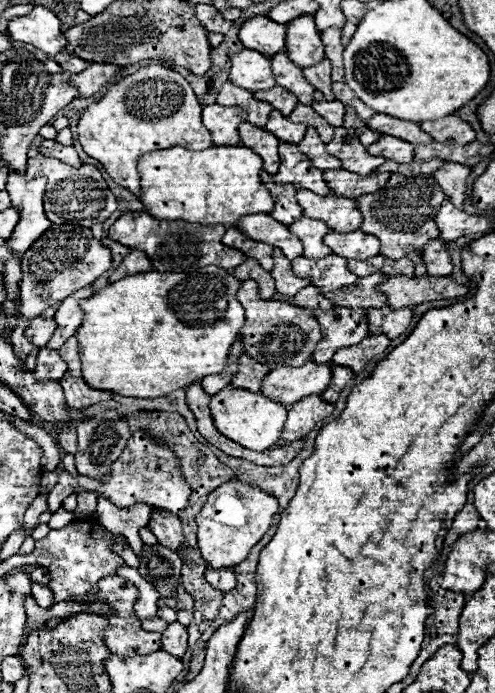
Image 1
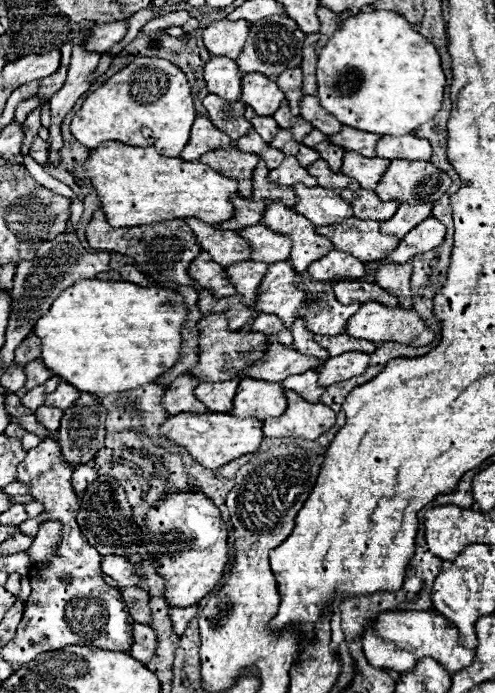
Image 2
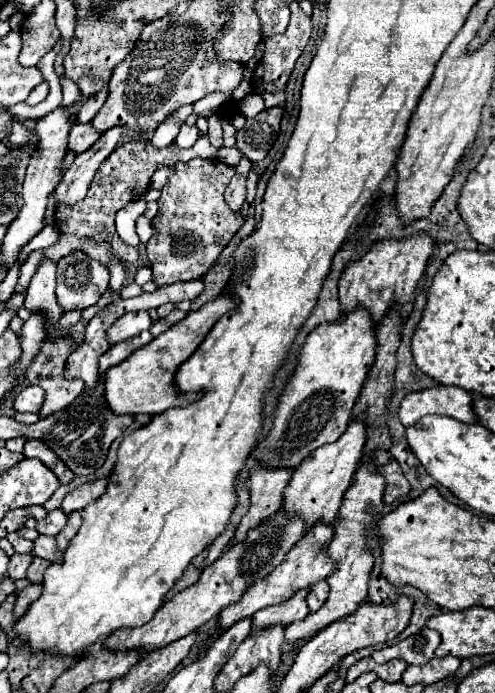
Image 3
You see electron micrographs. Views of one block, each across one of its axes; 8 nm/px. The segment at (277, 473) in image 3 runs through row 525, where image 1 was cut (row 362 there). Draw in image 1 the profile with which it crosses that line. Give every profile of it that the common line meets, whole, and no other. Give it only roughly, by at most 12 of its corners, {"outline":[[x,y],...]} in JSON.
{"outline":[[242,354],[234,388],[260,392],[266,364]]}

